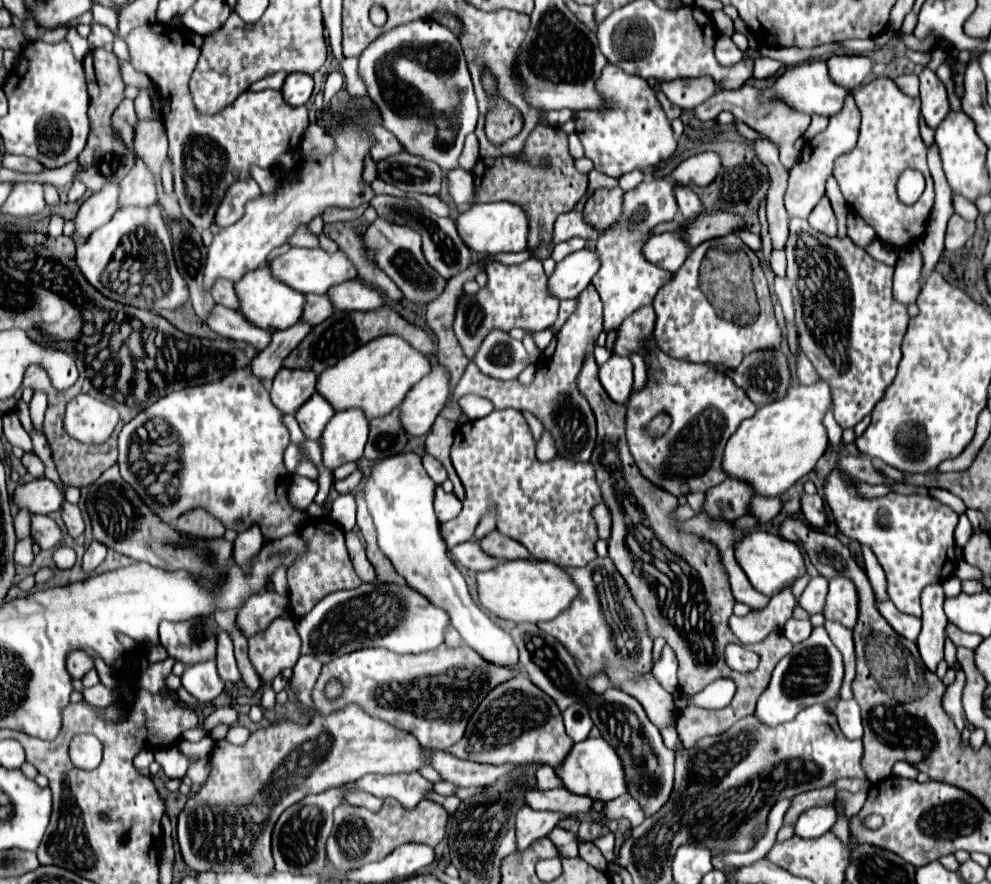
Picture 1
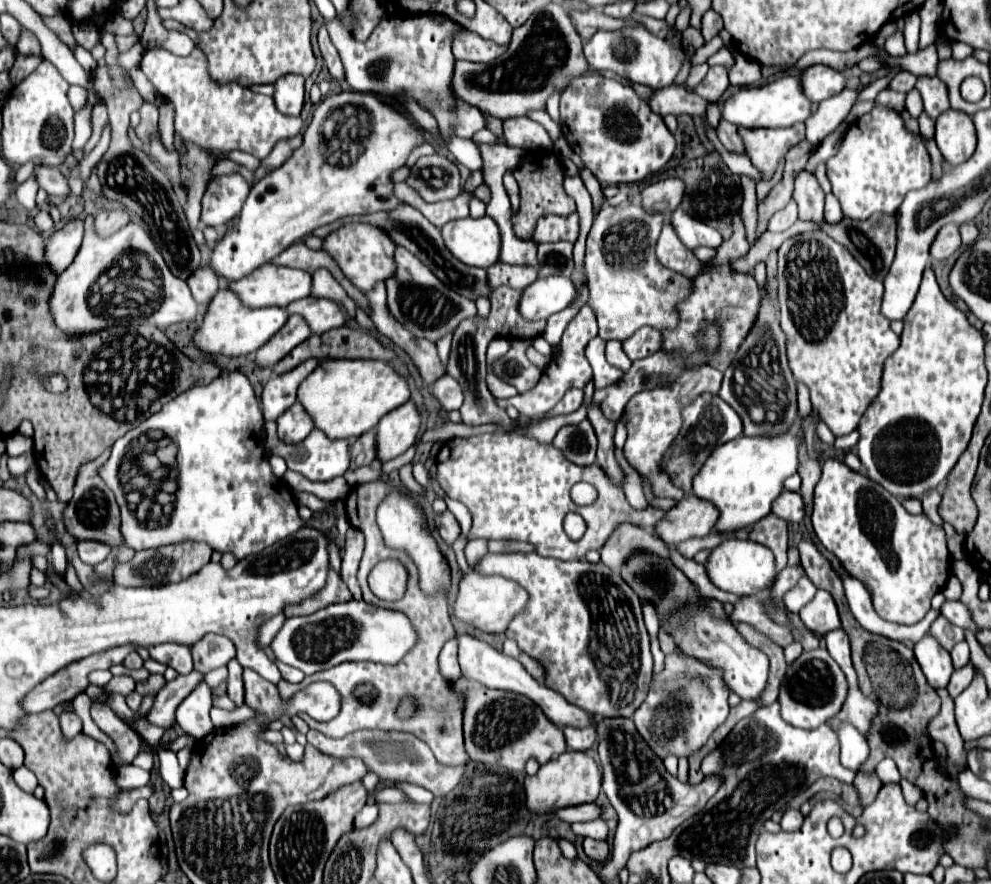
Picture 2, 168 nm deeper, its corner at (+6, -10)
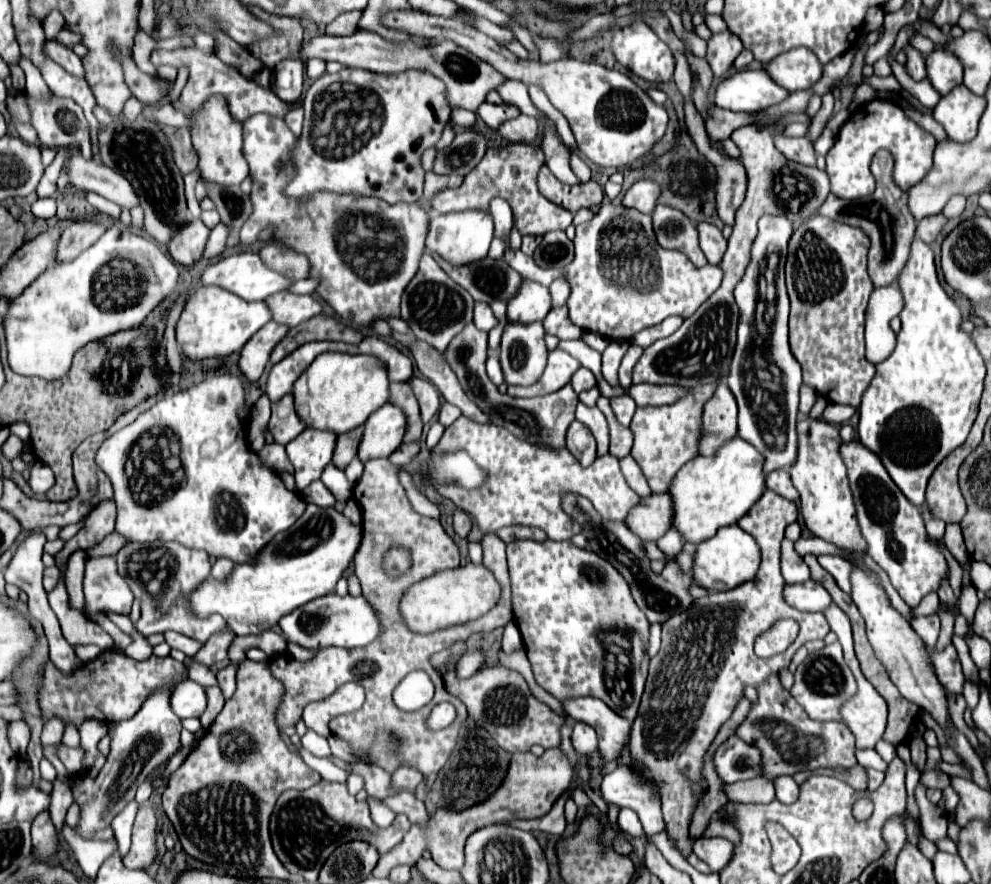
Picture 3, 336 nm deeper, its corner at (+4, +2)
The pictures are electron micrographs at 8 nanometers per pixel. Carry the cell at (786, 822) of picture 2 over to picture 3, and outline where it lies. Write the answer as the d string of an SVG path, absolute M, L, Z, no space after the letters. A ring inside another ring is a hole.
M778 777L774 787L776 787L776 799L782 803L792 803L798 799L798 785L794 783L792 777Z

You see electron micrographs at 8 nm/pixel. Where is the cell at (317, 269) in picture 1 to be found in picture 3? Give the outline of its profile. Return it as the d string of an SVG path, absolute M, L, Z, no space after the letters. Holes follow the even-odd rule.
M248 251L248 253L236 253L236 255L230 255L230 257L222 257L216 263L208 265L206 271L200 277L200 283L228 289L230 293L242 297L244 301L264 301L266 297L270 297L270 295L274 295L278 291L284 291L292 281L290 281L290 277L268 269L260 261L258 253L250 253Z

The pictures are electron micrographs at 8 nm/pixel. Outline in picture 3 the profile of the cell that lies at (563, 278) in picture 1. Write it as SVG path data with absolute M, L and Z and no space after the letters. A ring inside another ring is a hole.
M524 279L516 297L508 303L506 319L520 321L520 323L532 323L532 321L542 321L548 311L550 311L548 287L544 287L536 281Z

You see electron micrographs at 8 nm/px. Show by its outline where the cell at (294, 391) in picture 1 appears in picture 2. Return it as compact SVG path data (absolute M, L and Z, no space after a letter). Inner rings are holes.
M304 361L296 369L284 375L272 377L262 391L262 413L266 421L276 421L290 405L296 403L298 385L316 369L316 361Z

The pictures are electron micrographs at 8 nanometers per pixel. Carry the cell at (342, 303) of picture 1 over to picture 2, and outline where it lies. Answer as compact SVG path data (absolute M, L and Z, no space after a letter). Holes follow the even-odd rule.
M306 297L294 301L294 305L288 305L286 311L290 315L292 313L302 315L308 321L312 333L324 333L328 329L336 329L346 323L346 313L342 305L324 297Z

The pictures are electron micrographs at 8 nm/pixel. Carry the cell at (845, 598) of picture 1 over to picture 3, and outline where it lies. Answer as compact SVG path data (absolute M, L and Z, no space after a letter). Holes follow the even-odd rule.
M808 579L800 585L784 585L784 601L800 611L824 611L832 597L822 585Z

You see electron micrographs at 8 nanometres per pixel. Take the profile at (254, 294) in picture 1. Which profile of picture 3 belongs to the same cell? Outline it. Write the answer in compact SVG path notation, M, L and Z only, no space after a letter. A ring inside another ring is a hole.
M198 287L186 299L182 315L176 323L176 341L182 353L192 361L202 361L208 357L226 357L240 351L244 343L270 319L270 311L264 301L246 303L244 299L224 289Z

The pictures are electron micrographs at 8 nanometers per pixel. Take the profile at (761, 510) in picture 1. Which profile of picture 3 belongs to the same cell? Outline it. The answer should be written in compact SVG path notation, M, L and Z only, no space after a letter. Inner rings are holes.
M668 529L668 533L664 533L664 537L660 537L656 541L656 547L664 553L664 555L676 555L682 549L682 539L678 535L676 529Z

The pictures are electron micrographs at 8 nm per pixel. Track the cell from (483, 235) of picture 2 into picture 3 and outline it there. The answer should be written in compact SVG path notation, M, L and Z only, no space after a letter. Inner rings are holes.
M462 211L462 213L450 213L450 215L438 215L430 221L430 231L426 237L426 251L436 253L438 257L444 257L450 265L466 265L480 261L488 255L490 241L494 237L494 223L490 213L474 213L474 211Z

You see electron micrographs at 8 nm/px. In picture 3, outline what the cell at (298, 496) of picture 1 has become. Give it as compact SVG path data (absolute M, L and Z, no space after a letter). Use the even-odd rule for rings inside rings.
M314 481L312 485L308 485L308 489L302 491L302 497L306 503L314 503L318 507L334 507L336 505L334 495L326 489L326 485L322 481Z

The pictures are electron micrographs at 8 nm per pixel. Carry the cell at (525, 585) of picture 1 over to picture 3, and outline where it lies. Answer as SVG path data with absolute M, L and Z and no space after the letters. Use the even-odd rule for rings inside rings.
M468 563L464 567L440 571L432 577L426 577L424 581L410 585L400 599L400 615L414 633L432 633L482 617L498 603L498 597L500 585L496 583L494 575L484 565Z

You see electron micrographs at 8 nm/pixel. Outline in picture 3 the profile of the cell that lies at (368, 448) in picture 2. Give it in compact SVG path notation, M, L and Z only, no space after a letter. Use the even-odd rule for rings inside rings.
M356 427L348 433L340 433L336 437L336 453L332 457L332 465L338 469L346 469L346 465L356 457L358 445L360 445L360 437L362 437L362 427Z

